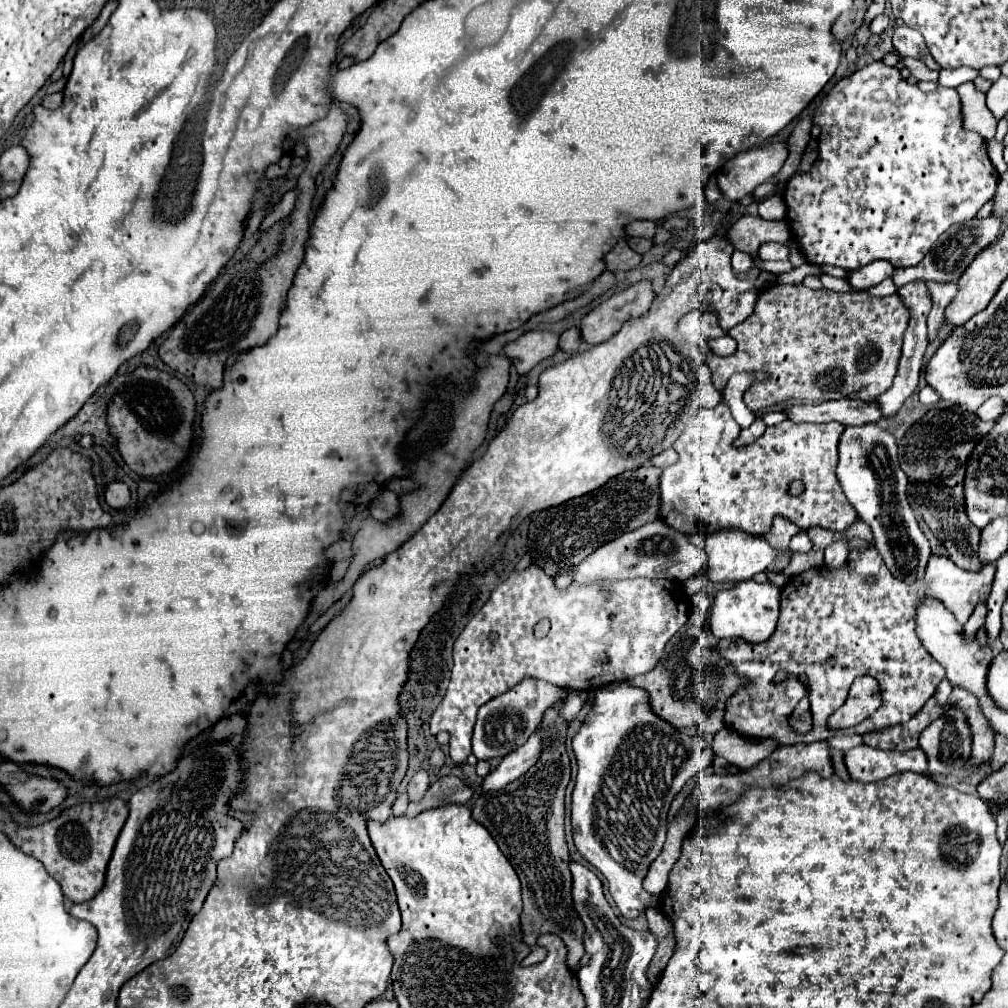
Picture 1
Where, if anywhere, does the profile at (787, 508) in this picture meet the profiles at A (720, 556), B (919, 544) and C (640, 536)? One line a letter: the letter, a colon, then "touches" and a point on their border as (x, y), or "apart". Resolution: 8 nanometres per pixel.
A: touches (736, 528)
B: touches (838, 479)
C: touches (674, 528)

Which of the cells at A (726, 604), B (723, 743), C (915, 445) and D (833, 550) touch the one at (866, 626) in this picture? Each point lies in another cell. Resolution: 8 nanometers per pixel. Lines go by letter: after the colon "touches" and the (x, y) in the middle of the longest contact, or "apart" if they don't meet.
A: touches (765, 640)
B: touches (750, 738)
C: touches (963, 568)
D: touches (838, 565)

